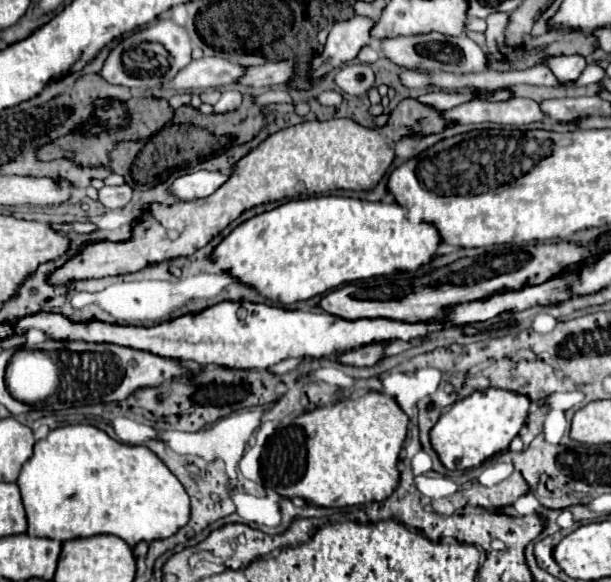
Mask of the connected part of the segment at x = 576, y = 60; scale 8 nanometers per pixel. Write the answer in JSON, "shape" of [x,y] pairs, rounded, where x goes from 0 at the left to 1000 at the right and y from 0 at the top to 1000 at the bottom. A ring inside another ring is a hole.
{"shape":[[[933,95],[933,98],[900,98],[894,105],[894,112],[903,119],[913,143],[926,149],[953,129],[953,122],[959,115],[959,105],[949,95]]]}

